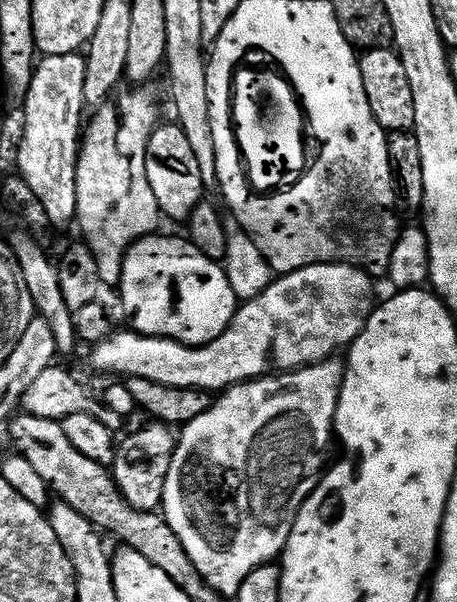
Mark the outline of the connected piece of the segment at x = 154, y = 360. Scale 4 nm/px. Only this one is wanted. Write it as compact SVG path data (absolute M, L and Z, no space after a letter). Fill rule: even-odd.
M322 262L316 266L306 266L291 274L276 277L255 299L244 301L236 309L229 328L225 328L225 332L209 344L182 346L171 338L150 338L134 332L115 332L90 351L91 366L103 374L123 374L124 379L140 378L158 386L172 386L178 390L194 388L208 392L222 392L228 386L254 382L257 378L276 372L301 370L304 366L334 359L339 349L342 351L355 341L377 305L375 286L371 282L374 282L372 275L366 270L347 266L343 262Z

